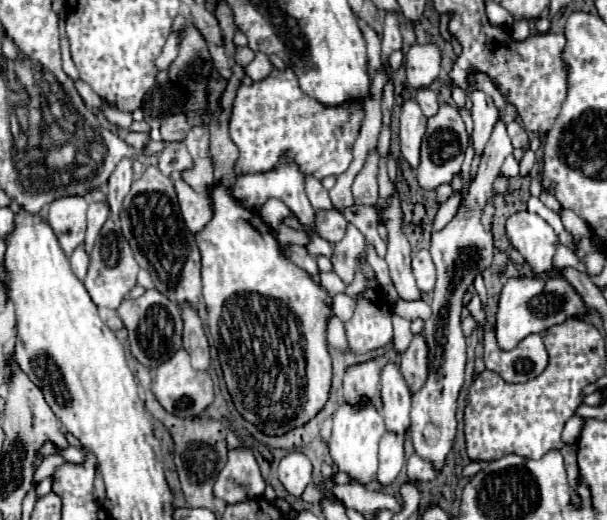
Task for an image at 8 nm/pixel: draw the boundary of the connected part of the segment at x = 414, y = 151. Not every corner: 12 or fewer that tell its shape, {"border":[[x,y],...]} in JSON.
{"border":[[416,101],[399,117],[401,155],[412,169],[420,163],[426,117]]}

